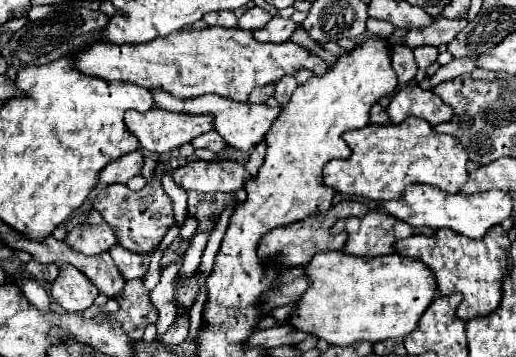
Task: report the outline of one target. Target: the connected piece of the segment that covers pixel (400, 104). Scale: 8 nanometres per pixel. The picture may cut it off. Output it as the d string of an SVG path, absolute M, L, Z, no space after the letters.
M418 85L400 89L392 97L386 111L392 123L402 123L406 117L416 115L416 117L426 119L432 127L438 123L446 123L454 117L450 105L444 105L440 97L436 97L432 91L420 89Z

